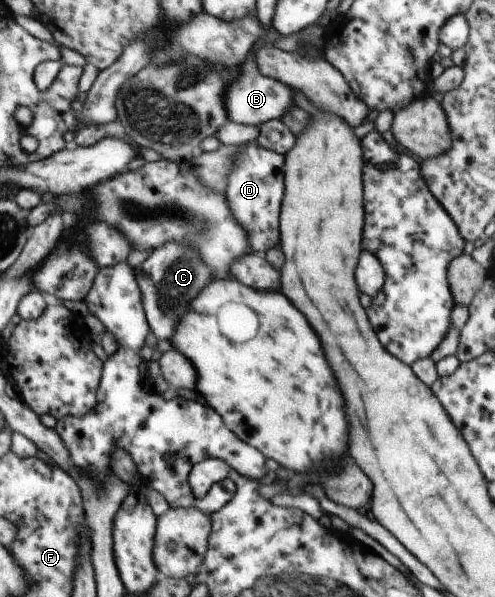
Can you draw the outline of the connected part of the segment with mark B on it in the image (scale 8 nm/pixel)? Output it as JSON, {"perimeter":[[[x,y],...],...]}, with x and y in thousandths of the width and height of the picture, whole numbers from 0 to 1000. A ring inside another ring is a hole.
{"perimeter":[[[531,67],[523,70],[505,87],[489,122],[465,142],[457,154],[457,174],[465,203],[479,208],[505,208],[525,213],[529,208],[543,206],[556,198],[570,198],[596,176],[596,149],[572,136],[535,127],[521,112],[517,84],[531,77]]]}

